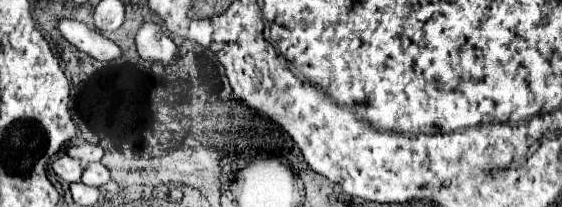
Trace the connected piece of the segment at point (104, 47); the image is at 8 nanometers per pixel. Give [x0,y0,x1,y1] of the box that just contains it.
[57,19,121,61]

